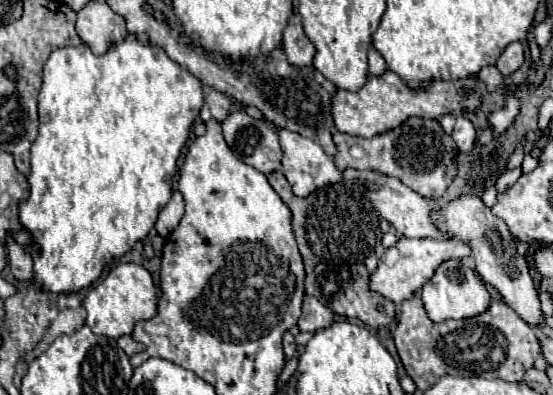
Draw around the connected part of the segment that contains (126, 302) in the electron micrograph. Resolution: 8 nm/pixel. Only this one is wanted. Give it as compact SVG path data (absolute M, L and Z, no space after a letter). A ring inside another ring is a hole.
M119 263L109 271L105 281L89 289L83 307L87 309L87 325L93 329L93 333L113 339L129 335L137 321L151 319L157 313L157 291L153 285L153 277L143 265Z

